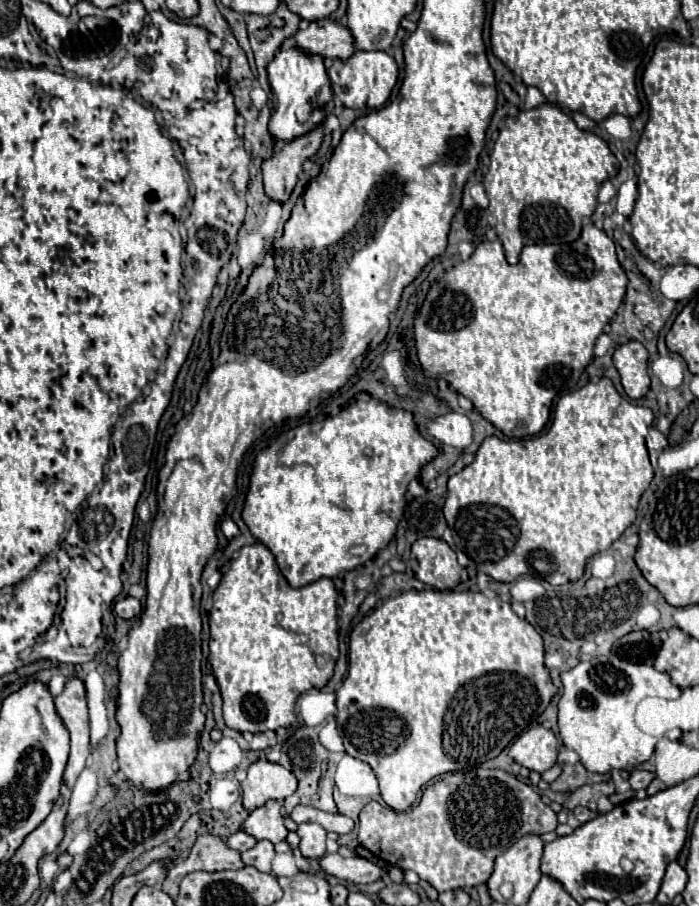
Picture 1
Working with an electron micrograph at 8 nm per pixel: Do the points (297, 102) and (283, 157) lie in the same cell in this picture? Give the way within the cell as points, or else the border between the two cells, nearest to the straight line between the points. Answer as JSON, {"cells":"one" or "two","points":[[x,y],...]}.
{"cells":"two","points":[[278,143],[291,142],[294,138],[307,134],[310,130],[316,128],[322,120],[326,119]]}

